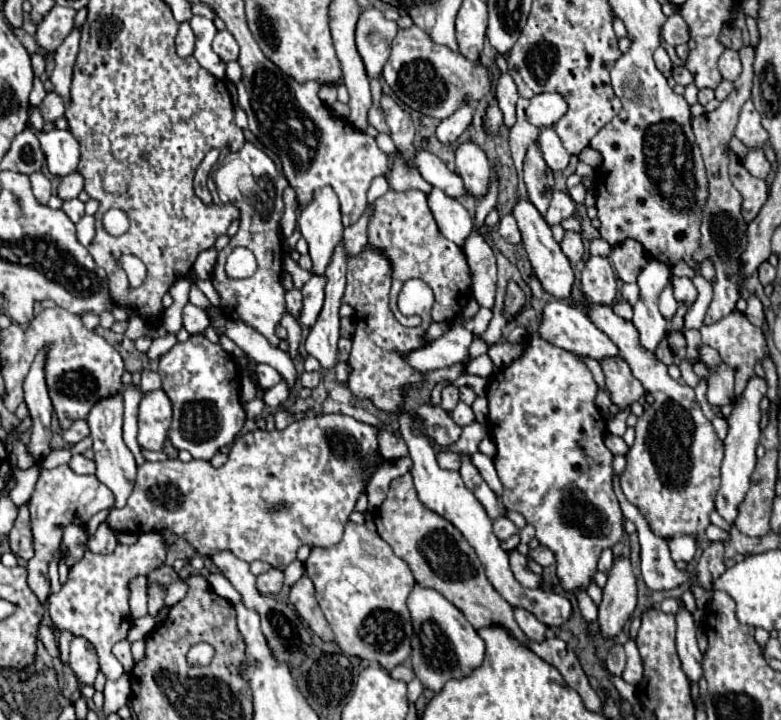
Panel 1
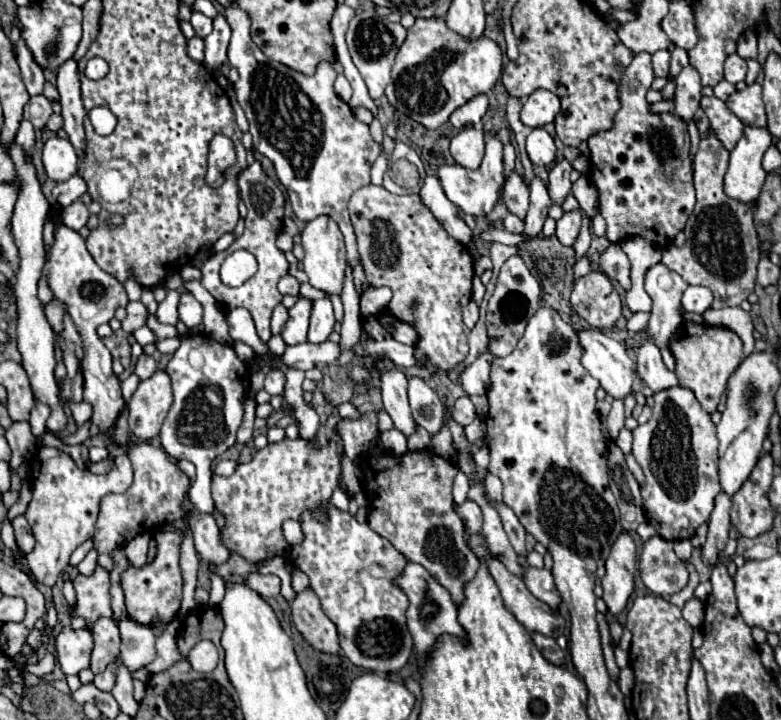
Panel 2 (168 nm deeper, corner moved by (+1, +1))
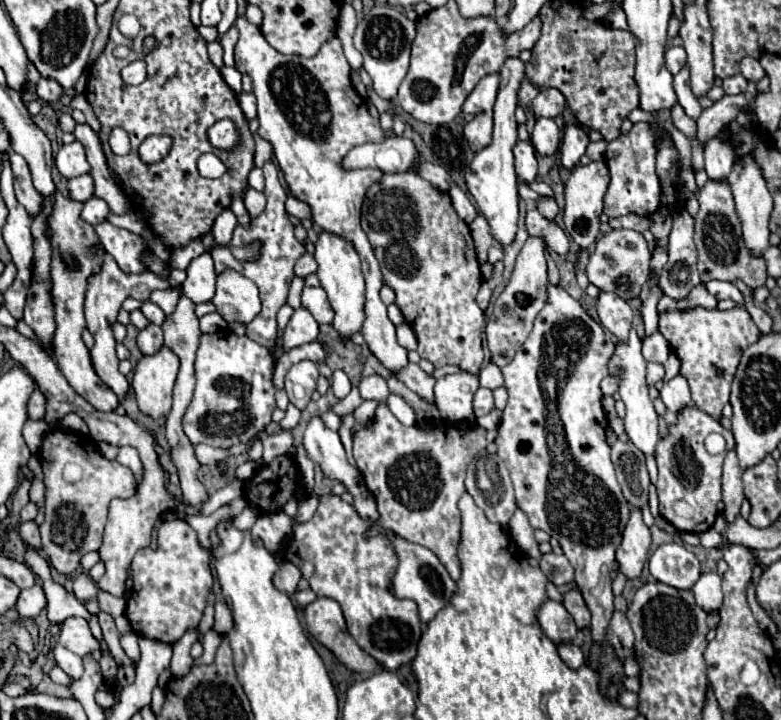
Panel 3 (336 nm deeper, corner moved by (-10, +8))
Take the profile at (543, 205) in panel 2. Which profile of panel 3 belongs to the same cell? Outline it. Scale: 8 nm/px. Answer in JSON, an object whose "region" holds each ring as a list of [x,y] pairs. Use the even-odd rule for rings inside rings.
{"region":[[[529,237],[525,241],[521,253],[517,255],[511,279],[505,285],[505,289],[501,291],[501,295],[497,297],[493,315],[487,321],[487,329],[485,329],[487,345],[491,349],[491,359],[499,367],[507,365],[515,357],[517,349],[529,337],[529,333],[533,329],[535,317],[539,315],[539,311],[547,303],[547,285],[549,285],[549,279],[547,279],[545,249],[547,249],[547,245],[543,241],[543,237]]]}

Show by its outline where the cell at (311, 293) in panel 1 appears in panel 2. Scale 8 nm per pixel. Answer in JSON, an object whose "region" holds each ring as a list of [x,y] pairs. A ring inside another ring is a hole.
{"region":[[[300,298],[294,308],[290,308],[290,318],[282,330],[282,338],[288,346],[302,344],[306,342],[306,332],[308,332],[308,316],[312,310],[312,302],[306,298]]]}

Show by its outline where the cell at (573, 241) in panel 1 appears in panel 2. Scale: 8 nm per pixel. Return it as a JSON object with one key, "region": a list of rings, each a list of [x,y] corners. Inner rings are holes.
{"region":[[[582,210],[564,212],[564,216],[556,222],[556,238],[562,246],[572,246],[578,238],[582,226]]]}

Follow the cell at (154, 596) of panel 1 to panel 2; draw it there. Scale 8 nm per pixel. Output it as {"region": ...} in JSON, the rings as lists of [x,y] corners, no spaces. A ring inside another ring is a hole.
{"region":[[[160,530],[154,534],[154,540],[156,540],[156,558],[142,568],[136,568],[130,564],[120,576],[124,596],[126,596],[128,618],[138,622],[138,624],[144,624],[144,626],[150,626],[156,620],[160,620],[162,624],[172,622],[180,610],[182,586],[184,586],[182,570],[178,564],[182,534]]]}

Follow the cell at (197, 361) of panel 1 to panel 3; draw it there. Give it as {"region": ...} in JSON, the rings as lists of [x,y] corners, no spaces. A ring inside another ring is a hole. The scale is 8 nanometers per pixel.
{"region":[[[235,333],[201,335],[195,359],[195,393],[183,415],[187,439],[193,445],[205,443],[211,447],[231,447],[239,441],[253,439],[271,423],[271,413],[277,407],[271,381],[273,371],[275,355],[249,337]]]}

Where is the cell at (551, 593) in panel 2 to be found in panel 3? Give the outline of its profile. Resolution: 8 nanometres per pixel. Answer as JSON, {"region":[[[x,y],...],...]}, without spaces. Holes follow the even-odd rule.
{"region":[[[569,589],[563,593],[563,607],[573,615],[577,627],[589,627],[589,609],[577,589]]]}

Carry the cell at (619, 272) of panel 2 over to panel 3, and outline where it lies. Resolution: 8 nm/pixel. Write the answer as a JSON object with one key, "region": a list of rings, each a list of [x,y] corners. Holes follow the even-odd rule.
{"region":[[[613,229],[607,235],[619,235],[613,237],[609,241],[601,241],[597,247],[605,247],[605,249],[597,249],[587,265],[587,277],[593,285],[597,285],[600,291],[615,290],[619,295],[623,295],[625,299],[633,299],[639,295],[641,285],[647,281],[649,277],[649,261],[651,261],[651,251],[647,247],[647,241],[643,239],[641,233],[637,231],[623,231],[623,229]]]}

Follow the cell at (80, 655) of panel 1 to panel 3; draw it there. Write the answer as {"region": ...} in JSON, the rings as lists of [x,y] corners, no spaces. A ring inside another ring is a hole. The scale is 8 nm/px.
{"region":[[[69,617],[61,623],[59,643],[79,657],[85,657],[85,655],[101,649],[99,641],[93,637],[93,633],[89,629],[89,623],[81,617]]]}

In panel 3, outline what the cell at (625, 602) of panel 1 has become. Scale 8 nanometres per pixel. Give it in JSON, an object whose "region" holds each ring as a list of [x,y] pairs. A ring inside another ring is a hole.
{"region":[[[633,509],[631,519],[623,531],[623,543],[617,549],[619,571],[627,579],[637,579],[641,575],[641,569],[649,555],[649,547],[651,547],[649,527],[643,523],[641,511]]]}

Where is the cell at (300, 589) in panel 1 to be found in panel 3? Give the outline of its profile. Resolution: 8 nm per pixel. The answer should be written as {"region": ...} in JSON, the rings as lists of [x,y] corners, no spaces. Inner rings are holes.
{"region":[[[317,597],[305,607],[305,625],[307,631],[325,645],[333,655],[355,673],[373,673],[377,671],[377,661],[367,655],[355,639],[349,635],[341,607],[329,597]]]}

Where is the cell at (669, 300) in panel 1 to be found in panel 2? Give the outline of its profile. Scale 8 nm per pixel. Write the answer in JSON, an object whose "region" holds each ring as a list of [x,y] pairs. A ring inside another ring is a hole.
{"region":[[[658,262],[656,266],[652,266],[652,268],[646,272],[646,292],[648,292],[648,296],[652,298],[652,304],[654,304],[654,306],[652,306],[652,312],[650,312],[650,322],[648,322],[648,326],[646,326],[644,330],[640,330],[640,332],[628,336],[624,344],[626,344],[630,350],[636,350],[636,348],[642,346],[642,342],[644,342],[646,338],[652,338],[654,344],[656,344],[656,346],[660,348],[660,352],[662,352],[664,364],[674,370],[674,356],[672,356],[672,352],[670,352],[670,348],[668,348],[668,340],[670,340],[670,336],[672,336],[672,334],[680,328],[680,324],[682,324],[682,316],[680,316],[680,312],[678,312],[678,306],[680,306],[680,300],[682,300],[682,294],[684,294],[686,288],[688,288],[688,284],[682,280],[682,276],[676,274],[674,270],[670,270],[668,266],[664,266],[662,262]]]}

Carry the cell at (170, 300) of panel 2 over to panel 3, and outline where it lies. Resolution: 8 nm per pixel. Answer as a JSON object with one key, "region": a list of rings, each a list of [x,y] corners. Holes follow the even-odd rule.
{"region":[[[167,289],[167,291],[153,291],[149,297],[153,303],[157,303],[167,315],[175,311],[175,305],[179,301],[179,289]]]}

